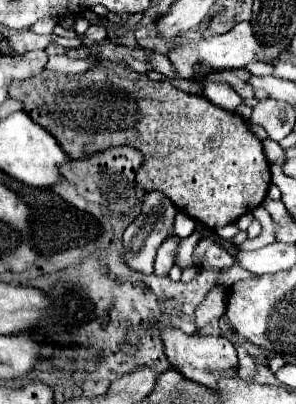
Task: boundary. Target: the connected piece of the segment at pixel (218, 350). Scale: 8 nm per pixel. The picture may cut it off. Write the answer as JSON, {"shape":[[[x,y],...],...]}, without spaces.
{"shape":[[[165,328],[161,332],[161,338],[163,338],[165,354],[167,354],[171,366],[177,368],[189,380],[195,380],[199,384],[215,388],[221,378],[235,378],[237,376],[237,368],[239,368],[237,352],[235,352],[235,346],[227,338],[223,338],[223,336],[197,336],[197,334],[189,336],[189,334],[175,330],[175,328]]]}

